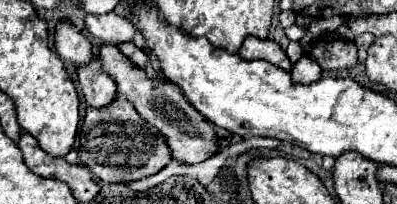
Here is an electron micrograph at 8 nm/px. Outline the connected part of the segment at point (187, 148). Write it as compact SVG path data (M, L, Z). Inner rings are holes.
M102 45L100 53L98 53L102 67L108 75L114 77L116 85L118 85L118 93L124 93L126 99L134 105L134 109L138 111L138 115L154 125L168 141L168 147L172 151L172 157L178 159L184 165L194 165L194 163L202 163L206 159L210 159L212 155L218 153L218 135L212 127L212 123L208 123L182 95L180 87L164 81L162 77L150 79L146 77L146 73L142 69L138 69L136 65L132 65L130 59L126 59L124 55L120 55L118 47L114 45Z

